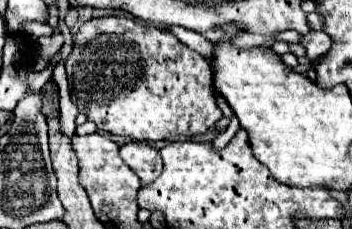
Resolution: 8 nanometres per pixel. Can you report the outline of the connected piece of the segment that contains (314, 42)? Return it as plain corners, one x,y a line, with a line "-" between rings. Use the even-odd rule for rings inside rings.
310,31
300,37
300,45
306,49
306,57
314,61
316,57
322,57
328,51
328,47
332,45
332,39
328,39
324,31

